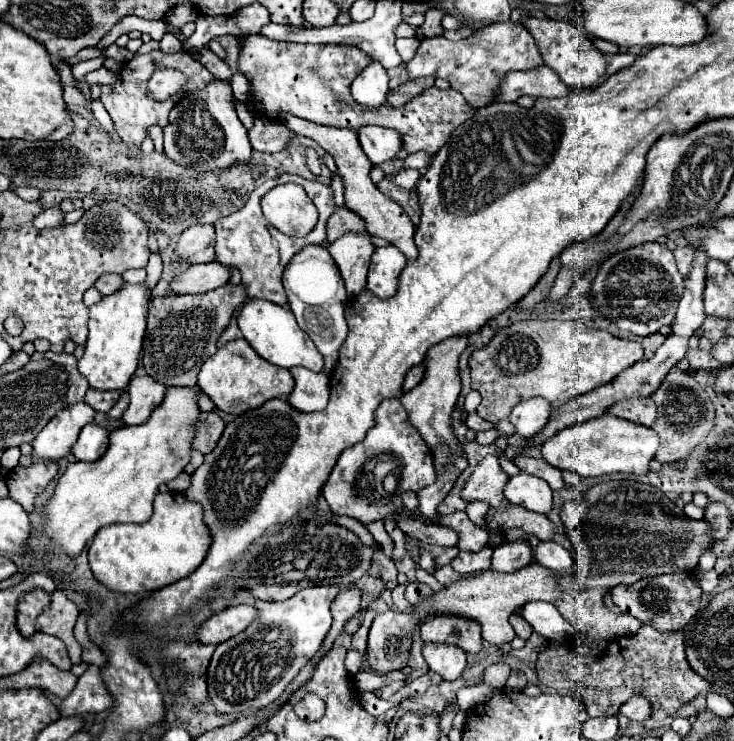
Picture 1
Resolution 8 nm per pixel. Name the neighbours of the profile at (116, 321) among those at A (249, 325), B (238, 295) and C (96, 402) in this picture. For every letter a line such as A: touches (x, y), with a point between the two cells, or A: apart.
A: apart
B: touches (146, 324)
C: touches (105, 390)

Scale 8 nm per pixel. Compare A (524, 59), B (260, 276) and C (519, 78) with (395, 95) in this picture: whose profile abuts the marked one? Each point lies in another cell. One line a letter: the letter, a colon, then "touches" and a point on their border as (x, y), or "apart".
A: touches (421, 77)
B: apart
C: apart

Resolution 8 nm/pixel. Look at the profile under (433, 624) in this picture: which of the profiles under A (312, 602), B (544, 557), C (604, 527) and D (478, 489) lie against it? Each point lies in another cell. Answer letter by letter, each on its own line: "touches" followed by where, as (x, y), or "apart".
A: apart
B: apart
C: touches (459, 615)
D: apart

